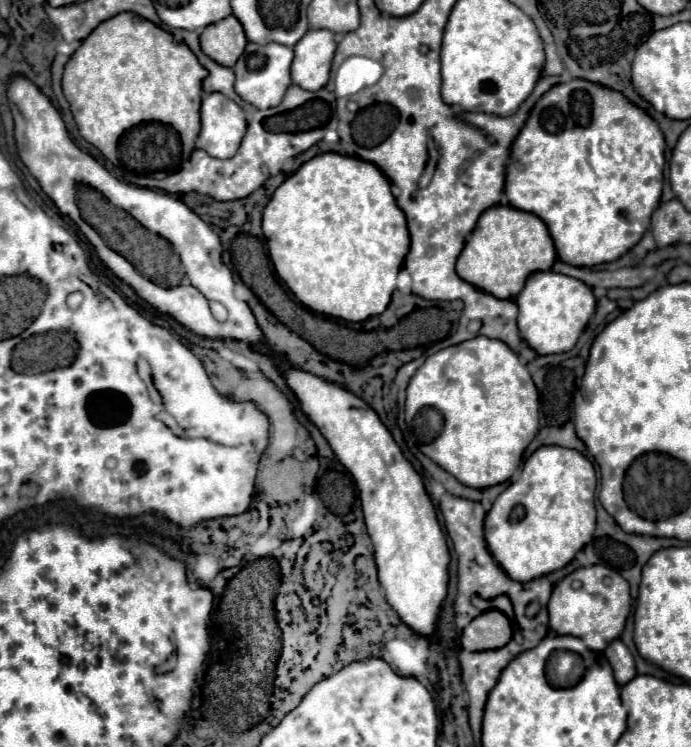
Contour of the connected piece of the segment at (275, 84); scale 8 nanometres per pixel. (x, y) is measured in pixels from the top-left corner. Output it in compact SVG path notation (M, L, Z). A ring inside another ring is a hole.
M249 42L241 58L237 60L233 72L235 72L234 89L245 102L253 104L259 110L275 108L281 104L287 88L291 86L291 76L289 76L289 66L293 62L293 48L281 46L275 42L269 42L265 46Z

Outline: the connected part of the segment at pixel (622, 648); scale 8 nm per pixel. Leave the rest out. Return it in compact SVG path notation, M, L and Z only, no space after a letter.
M613 640L613 644L609 644L609 648L605 648L605 658L609 660L609 664L613 668L613 676L619 686L625 686L637 674L633 656L621 640Z

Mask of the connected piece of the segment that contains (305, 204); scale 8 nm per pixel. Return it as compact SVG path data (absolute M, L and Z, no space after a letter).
M327 152L327 154L319 154L319 156L311 158L309 162L305 162L293 176L289 176L275 190L269 204L265 206L263 210L263 234L271 262L275 266L275 272L279 274L279 278L289 286L289 290L295 294L295 298L299 302L303 302L307 308L311 308L317 313L327 314L328 317L341 318L341 320L347 320L347 322L363 322L371 316L379 316L381 312L384 312L387 309L387 304L391 302L393 292L400 288L397 281L398 274L407 252L409 252L409 232L407 232L405 214L395 204L395 198L393 198L391 188L389 188L389 180L385 180L385 176L381 176L381 170L375 164L369 164L361 158Z

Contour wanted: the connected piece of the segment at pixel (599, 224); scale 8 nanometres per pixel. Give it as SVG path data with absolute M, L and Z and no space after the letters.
M575 78L575 80L567 82L567 84L553 86L533 106L525 126L521 128L521 132L515 138L513 148L511 148L511 162L507 166L507 176L505 176L505 196L507 196L509 204L513 208L523 210L523 212L531 212L531 214L539 216L547 224L549 234L551 234L551 238L555 242L555 250L557 250L559 258L565 264L571 264L571 266L597 266L597 264L613 262L613 260L621 258L623 254L627 254L641 240L645 230L649 228L651 214L659 206L659 198L661 198L663 166L665 166L665 138L663 138L657 122L645 110L631 104L619 92L613 92L609 88L601 88L601 84L593 84L589 80L577 80Z

